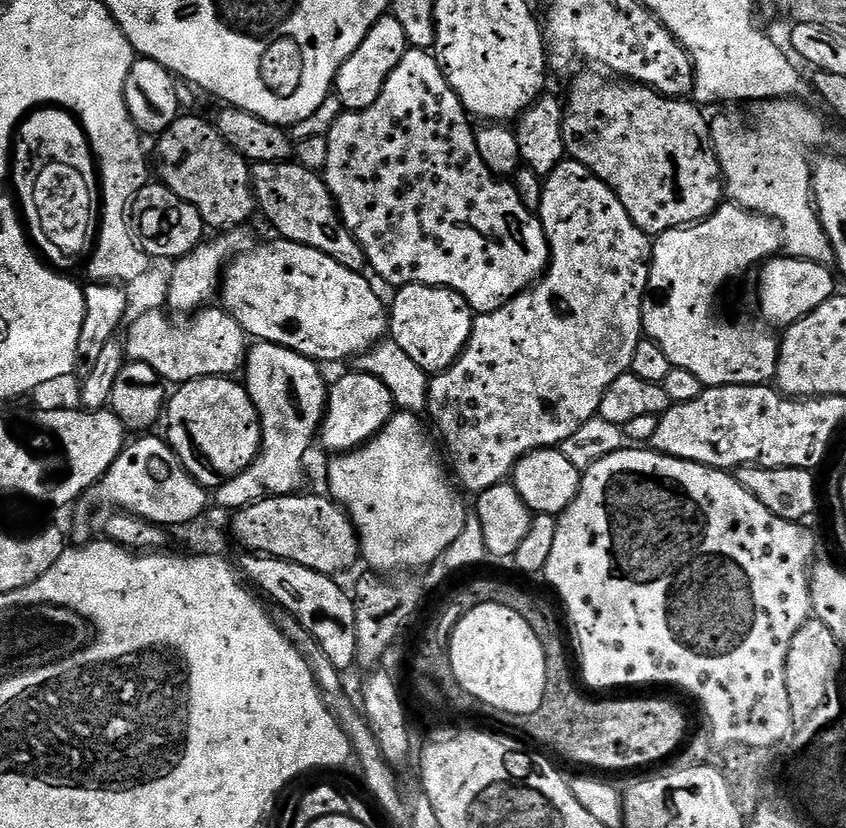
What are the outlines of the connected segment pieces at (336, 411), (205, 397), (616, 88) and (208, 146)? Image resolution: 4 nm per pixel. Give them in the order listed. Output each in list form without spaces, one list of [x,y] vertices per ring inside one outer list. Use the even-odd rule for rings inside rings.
[[[359,370],[351,371],[328,389],[328,407],[324,410],[324,422],[320,425],[318,440],[332,454],[351,452],[374,439],[394,411],[390,390],[386,390],[378,378]]]
[[[211,376],[210,378],[198,378],[179,385],[176,392],[167,397],[166,420],[168,416],[168,433],[166,439],[174,454],[186,466],[191,476],[201,484],[203,488],[215,490],[230,482],[242,470],[249,468],[260,454],[262,437],[260,435],[260,412],[254,406],[247,387],[239,384],[239,379],[226,376]]]
[[[584,72],[573,82],[572,89],[568,92],[568,100],[566,96],[566,103],[564,104],[565,153],[571,159],[582,162],[582,166],[586,166],[602,182],[606,182],[606,186],[610,186],[610,190],[614,190],[618,202],[622,202],[622,206],[626,206],[626,214],[630,214],[632,221],[642,231],[647,232],[649,237],[655,238],[660,233],[671,228],[686,228],[689,224],[696,224],[699,220],[705,220],[710,214],[714,214],[714,210],[720,207],[722,201],[725,199],[726,185],[722,179],[719,158],[716,157],[716,152],[712,147],[709,117],[704,117],[695,108],[697,105],[691,99],[664,96],[661,92],[656,92],[652,88],[645,86],[645,84],[621,82],[616,78],[608,79],[612,80],[603,80],[602,77],[595,76],[592,72]]]
[[[181,114],[160,133],[155,144],[154,164],[160,167],[159,179],[178,198],[194,206],[209,229],[216,228],[212,230],[220,234],[231,232],[233,228],[245,227],[247,220],[257,215],[250,164],[223,140],[211,119]]]

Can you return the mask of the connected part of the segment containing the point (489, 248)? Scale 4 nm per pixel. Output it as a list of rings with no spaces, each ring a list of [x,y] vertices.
[[[409,47],[407,54],[402,58],[402,62],[398,62],[398,66],[394,66],[394,74],[390,74],[390,78],[386,78],[386,86],[382,86],[382,94],[378,94],[378,102],[374,102],[374,106],[366,106],[366,110],[358,110],[357,112],[341,111],[340,116],[334,122],[334,126],[330,126],[327,134],[328,149],[326,150],[326,166],[323,170],[324,184],[330,190],[332,200],[336,203],[336,210],[340,213],[340,220],[346,226],[346,230],[350,230],[350,234],[358,242],[358,246],[362,246],[364,258],[369,269],[373,268],[386,283],[392,284],[393,289],[405,288],[407,284],[425,284],[426,286],[434,286],[435,288],[449,288],[458,294],[462,294],[462,298],[466,298],[466,302],[471,306],[473,313],[493,312],[501,308],[508,300],[513,300],[519,292],[527,292],[541,276],[548,270],[548,239],[544,233],[544,227],[540,221],[539,215],[531,212],[525,204],[520,203],[518,194],[516,193],[515,183],[509,182],[507,179],[495,176],[488,169],[486,162],[482,162],[482,154],[478,154],[478,146],[476,145],[476,133],[474,131],[473,121],[467,112],[464,111],[462,102],[458,98],[458,94],[454,94],[454,90],[446,82],[444,72],[440,68],[440,61],[431,51],[422,48]]]

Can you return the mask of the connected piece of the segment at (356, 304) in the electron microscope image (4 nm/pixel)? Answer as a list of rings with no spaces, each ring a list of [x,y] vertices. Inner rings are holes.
[[[272,238],[269,244],[257,243],[249,252],[237,256],[224,270],[218,289],[218,300],[242,326],[253,341],[286,346],[298,354],[317,362],[348,360],[370,351],[390,332],[390,312],[372,289],[364,272],[355,272],[342,262],[334,262],[322,250],[314,250],[293,240]]]

